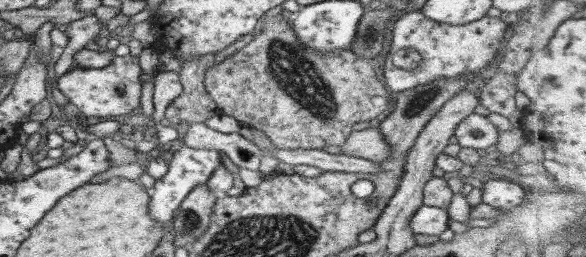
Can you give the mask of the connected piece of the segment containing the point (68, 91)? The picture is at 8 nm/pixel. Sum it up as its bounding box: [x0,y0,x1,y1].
[57,54,141,117]

